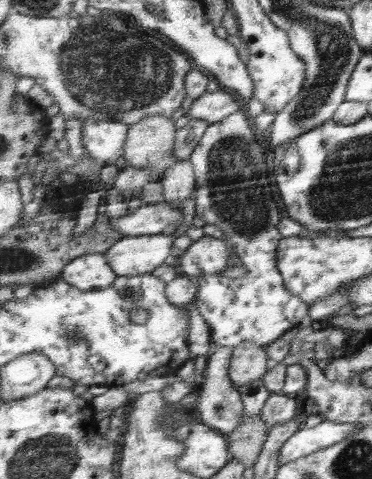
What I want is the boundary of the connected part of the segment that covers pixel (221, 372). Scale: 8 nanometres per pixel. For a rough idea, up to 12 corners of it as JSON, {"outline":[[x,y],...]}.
{"outline":[[235,348],[208,357],[199,400],[202,424],[226,435],[246,422],[230,377]]}

